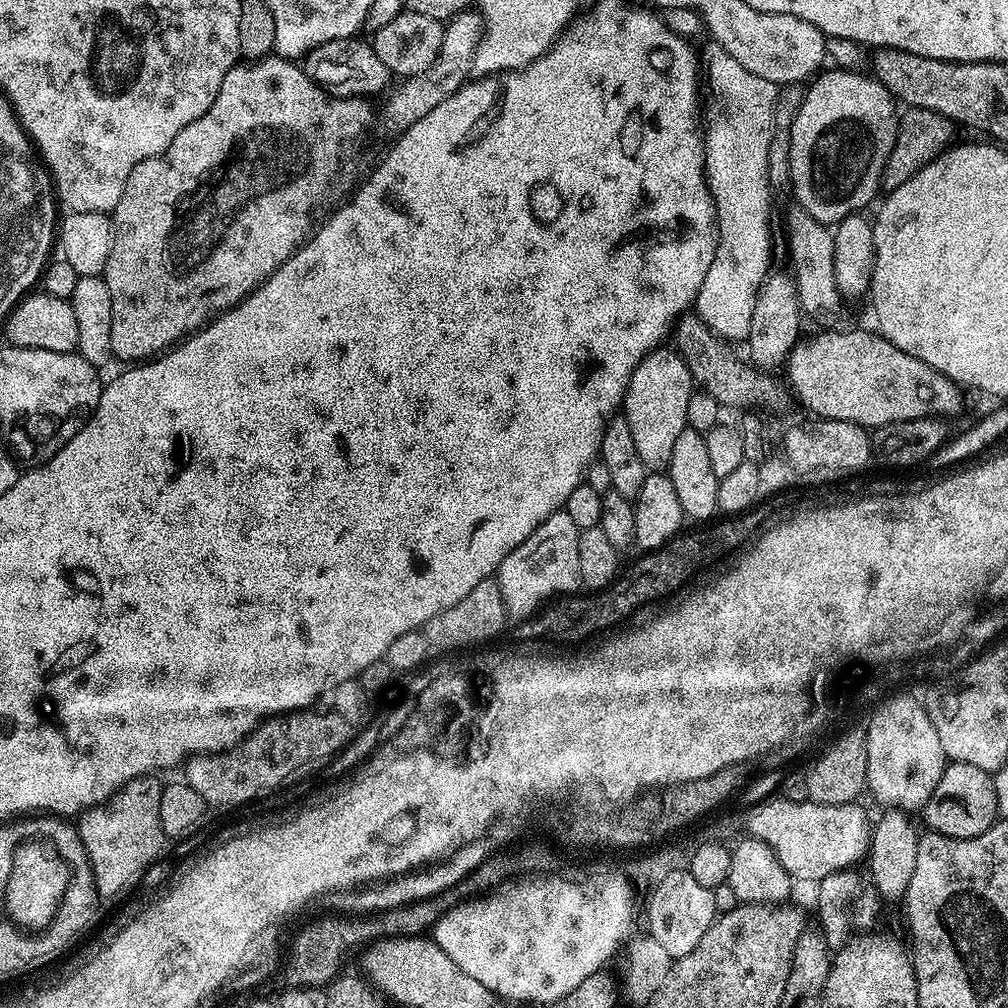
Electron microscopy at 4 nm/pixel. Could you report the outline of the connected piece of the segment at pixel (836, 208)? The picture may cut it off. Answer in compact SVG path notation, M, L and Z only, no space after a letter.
M833 67L831 69L832 72L828 71L821 71L807 85L804 93L804 101L802 102L802 106L798 106L796 116L792 119L792 128L786 133L786 140L788 140L788 172L792 175L792 188L796 191L796 197L794 197L795 203L801 204L818 222L835 226L839 224L842 218L864 210L864 207L875 198L876 191L881 191L884 179L884 167L890 158L890 150L896 141L896 126L898 123L898 111L896 112L896 107L898 107L898 104L892 93L886 90L886 86L880 83L875 75L869 74L869 76L863 76L865 74L863 71L837 67Z

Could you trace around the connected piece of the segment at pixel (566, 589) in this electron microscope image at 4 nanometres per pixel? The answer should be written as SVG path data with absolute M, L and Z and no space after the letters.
M562 510L552 512L532 531L530 538L522 542L522 546L506 554L506 558L496 570L494 579L500 587L504 610L509 617L531 617L544 604L543 600L548 602L553 598L575 593L575 588L581 587L578 570L578 538L581 531L578 526L574 526L570 514Z

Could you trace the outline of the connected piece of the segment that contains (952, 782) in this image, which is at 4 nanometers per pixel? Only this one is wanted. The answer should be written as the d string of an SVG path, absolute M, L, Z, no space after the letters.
M949 763L934 794L926 801L922 809L927 827L933 832L950 838L974 838L996 823L1000 807L996 797L996 782L993 773L978 770L978 766Z

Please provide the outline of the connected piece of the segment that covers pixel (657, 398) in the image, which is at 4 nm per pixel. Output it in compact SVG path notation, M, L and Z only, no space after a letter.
M657 347L638 362L622 405L624 421L630 426L630 438L634 438L634 450L638 450L638 458L642 458L645 469L652 474L660 474L667 469L674 442L687 425L686 406L694 391L690 370L680 353L676 350L667 352L666 349Z

